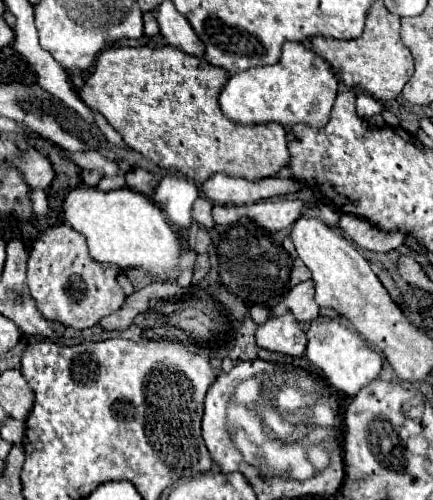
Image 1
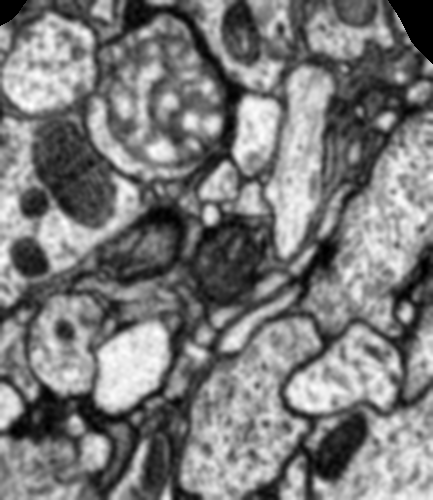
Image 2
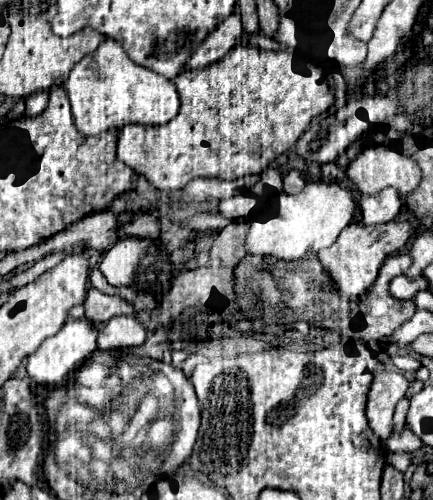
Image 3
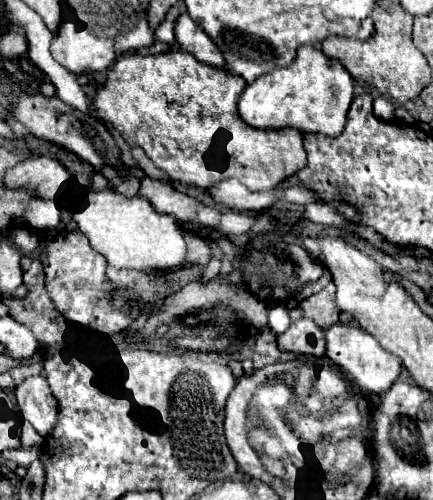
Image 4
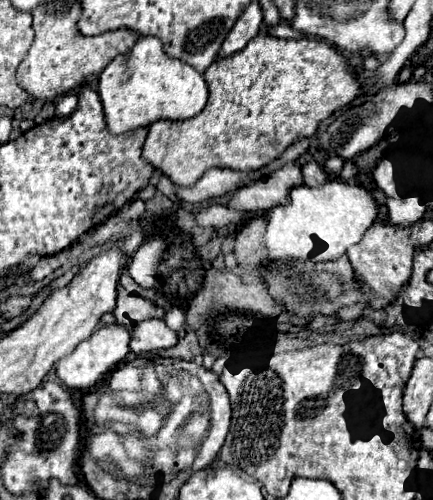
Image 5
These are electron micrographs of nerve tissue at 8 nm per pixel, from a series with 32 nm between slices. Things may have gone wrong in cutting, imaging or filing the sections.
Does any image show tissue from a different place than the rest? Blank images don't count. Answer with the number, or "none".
none

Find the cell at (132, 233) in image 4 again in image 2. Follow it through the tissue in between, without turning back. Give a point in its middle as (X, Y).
(131, 363)

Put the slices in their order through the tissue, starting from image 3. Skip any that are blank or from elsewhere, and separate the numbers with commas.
3, 5, 4, 2, 1

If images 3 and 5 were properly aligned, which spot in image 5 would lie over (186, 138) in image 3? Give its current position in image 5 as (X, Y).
(209, 129)

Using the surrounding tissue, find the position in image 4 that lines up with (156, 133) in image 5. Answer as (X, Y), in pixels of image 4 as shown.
(292, 139)

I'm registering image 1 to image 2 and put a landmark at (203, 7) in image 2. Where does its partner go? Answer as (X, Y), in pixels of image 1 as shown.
(367, 480)

